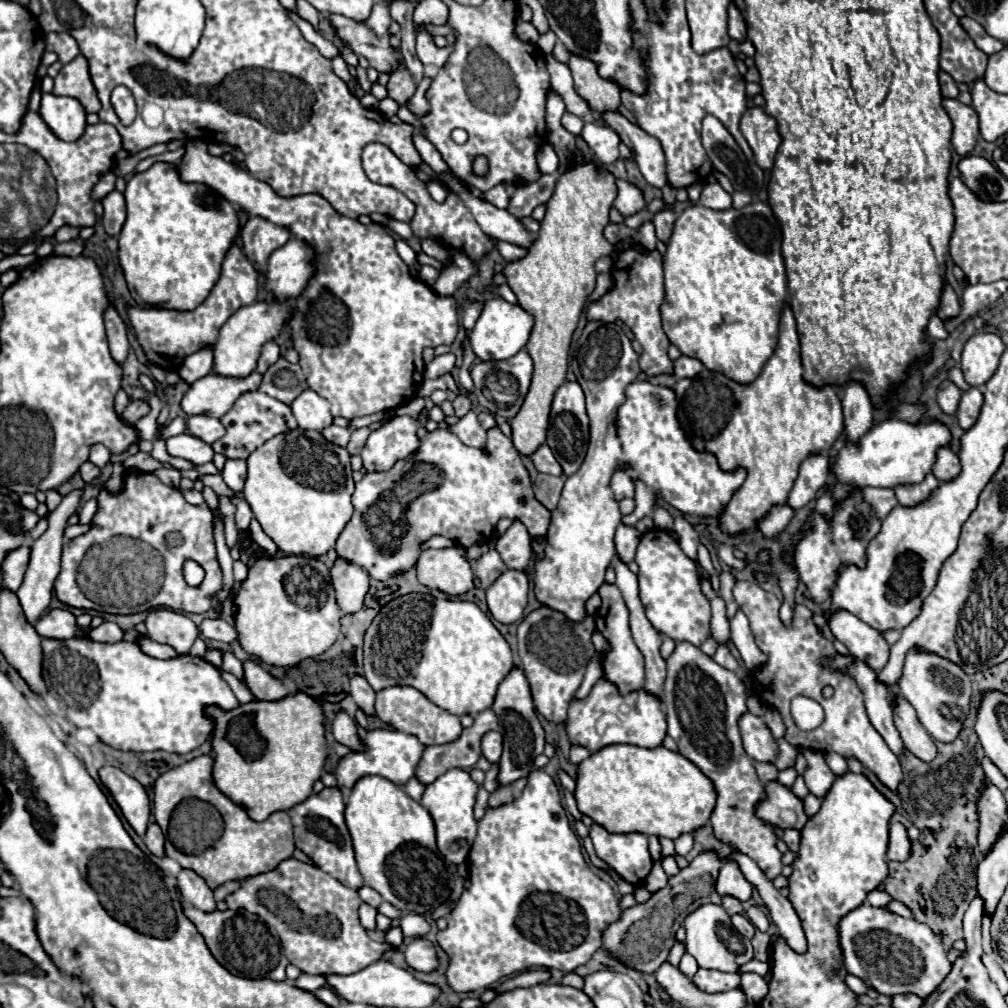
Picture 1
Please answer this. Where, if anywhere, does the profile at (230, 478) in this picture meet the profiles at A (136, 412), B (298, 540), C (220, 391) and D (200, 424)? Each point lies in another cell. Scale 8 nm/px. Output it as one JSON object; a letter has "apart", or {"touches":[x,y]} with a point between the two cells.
{"A":"apart","B":{"touches":[246,476]},"C":"apart","D":"apart"}

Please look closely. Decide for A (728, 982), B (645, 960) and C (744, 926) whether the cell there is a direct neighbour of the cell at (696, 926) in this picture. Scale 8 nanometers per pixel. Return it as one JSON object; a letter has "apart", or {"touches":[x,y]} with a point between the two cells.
{"A":{"touches":[717,969]},"B":{"touches":[695,909]},"C":{"touches":[737,930]}}

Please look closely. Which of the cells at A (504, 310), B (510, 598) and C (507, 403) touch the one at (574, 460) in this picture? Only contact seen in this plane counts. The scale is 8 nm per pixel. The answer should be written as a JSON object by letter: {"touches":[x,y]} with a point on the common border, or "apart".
{"A":"apart","B":"apart","C":"apart"}

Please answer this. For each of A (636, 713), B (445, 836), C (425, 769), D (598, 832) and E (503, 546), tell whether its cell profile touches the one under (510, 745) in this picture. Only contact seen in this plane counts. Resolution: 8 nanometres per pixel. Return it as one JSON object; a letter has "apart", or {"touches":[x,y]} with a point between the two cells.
{"A":"apart","B":"apart","C":{"touches":[496,716]},"D":"apart","E":"apart"}

